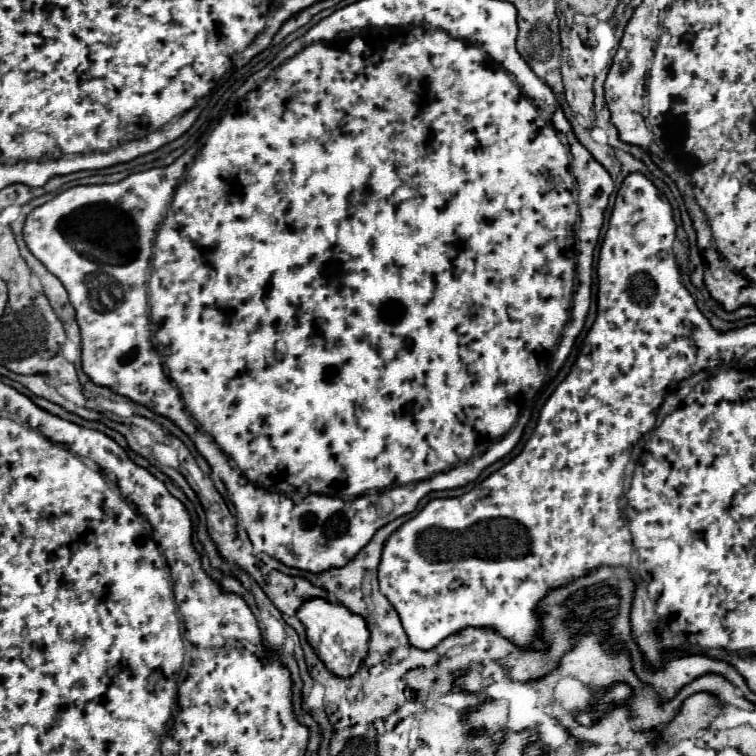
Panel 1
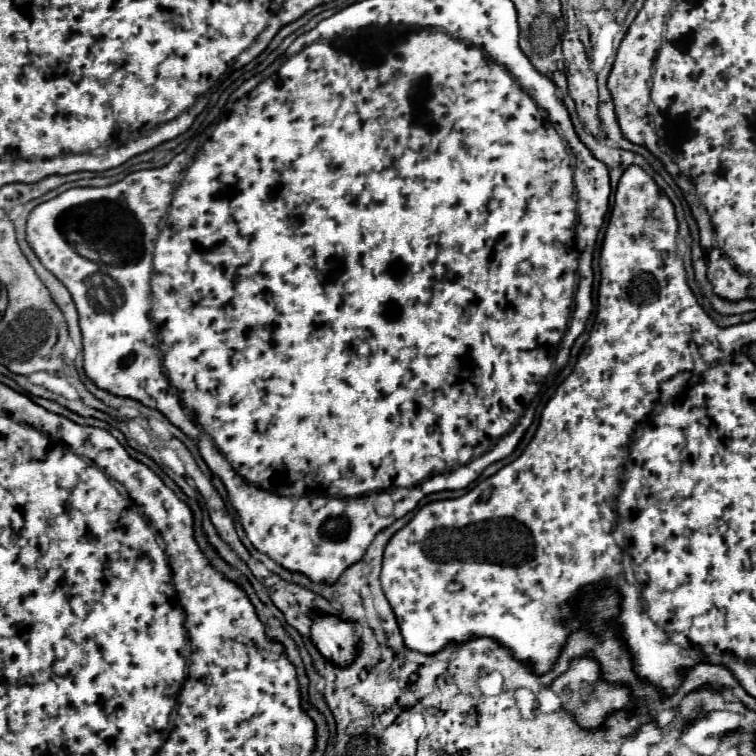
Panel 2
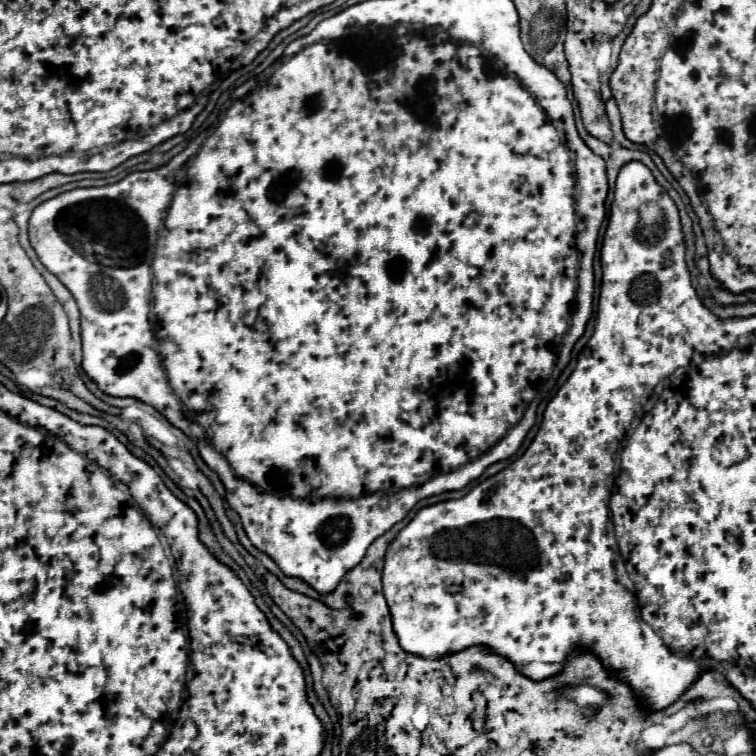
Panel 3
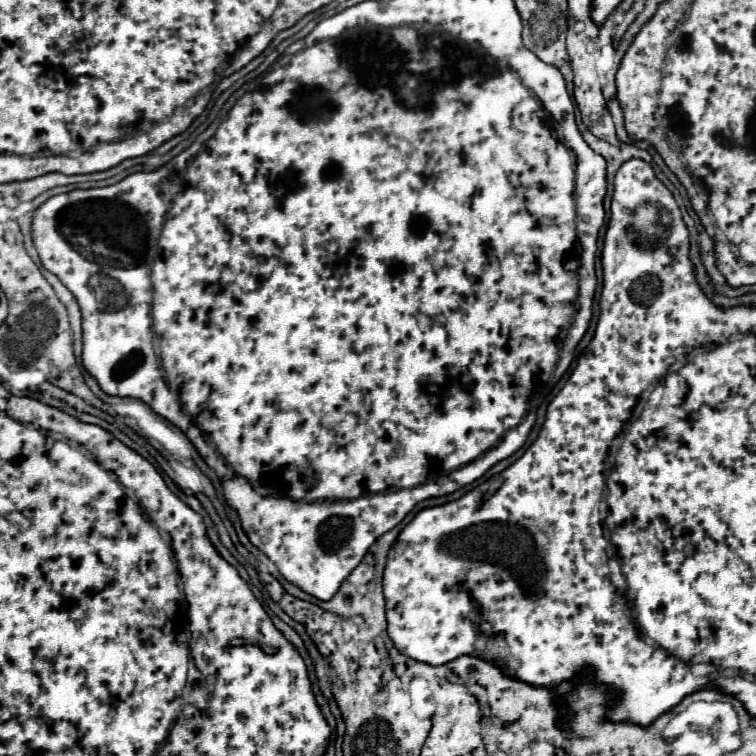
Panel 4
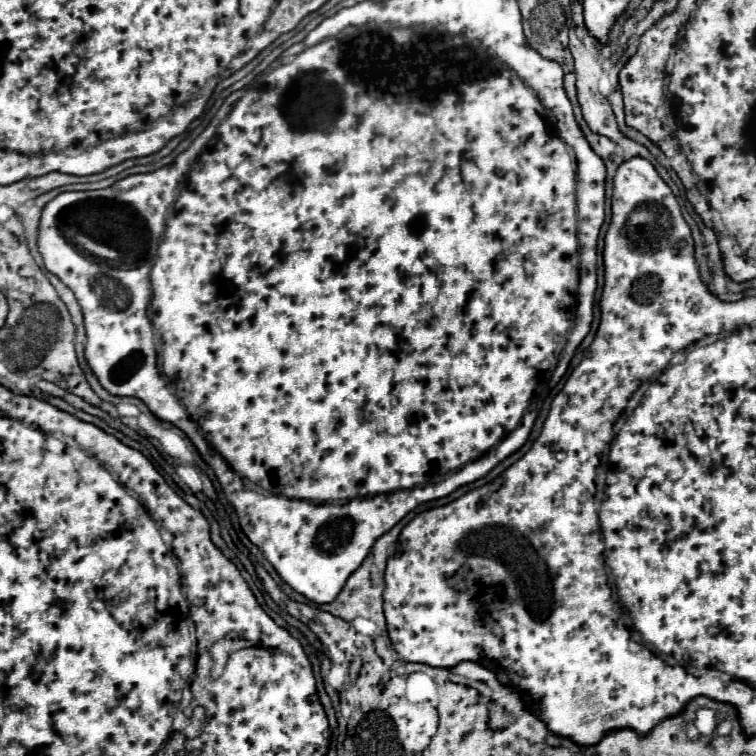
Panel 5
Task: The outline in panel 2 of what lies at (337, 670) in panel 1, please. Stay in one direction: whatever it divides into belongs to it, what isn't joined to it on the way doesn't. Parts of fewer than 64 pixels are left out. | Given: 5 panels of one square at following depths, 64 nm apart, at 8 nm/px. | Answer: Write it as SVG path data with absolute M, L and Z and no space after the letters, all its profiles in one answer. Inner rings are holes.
M318 616L310 634L320 654L338 666L350 664L358 654L356 624L346 622L340 616Z

